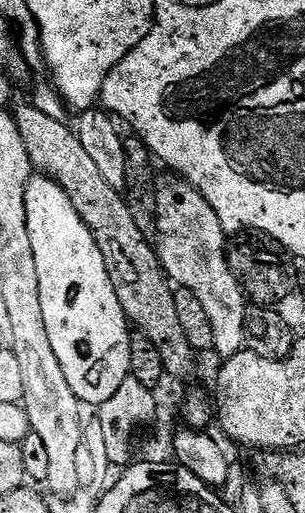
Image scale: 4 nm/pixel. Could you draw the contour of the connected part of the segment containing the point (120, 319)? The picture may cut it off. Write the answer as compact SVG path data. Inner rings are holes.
M38 173L28 181L24 205L28 217L28 237L32 237L32 257L36 257L36 273L40 276L40 306L44 309L44 329L48 329L48 341L52 341L56 361L60 361L60 369L64 369L64 377L68 377L72 393L76 393L83 404L100 405L108 401L108 397L112 397L126 379L131 378L131 324L116 297L116 289L112 289L112 281L104 265L104 253L100 253L100 245L96 245L88 225L84 225L80 213L76 213L76 205L72 205L68 193L64 193L56 181Z

